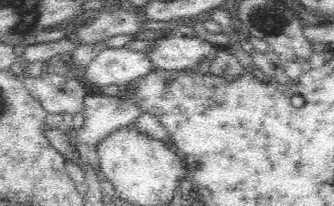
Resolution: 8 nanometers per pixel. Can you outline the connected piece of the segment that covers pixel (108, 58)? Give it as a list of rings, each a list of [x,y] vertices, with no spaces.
[[[124,47],[105,48],[84,69],[83,83],[90,91],[110,85],[126,86],[138,77],[146,77],[146,74],[152,73],[154,69],[152,60],[145,53],[130,51]]]

